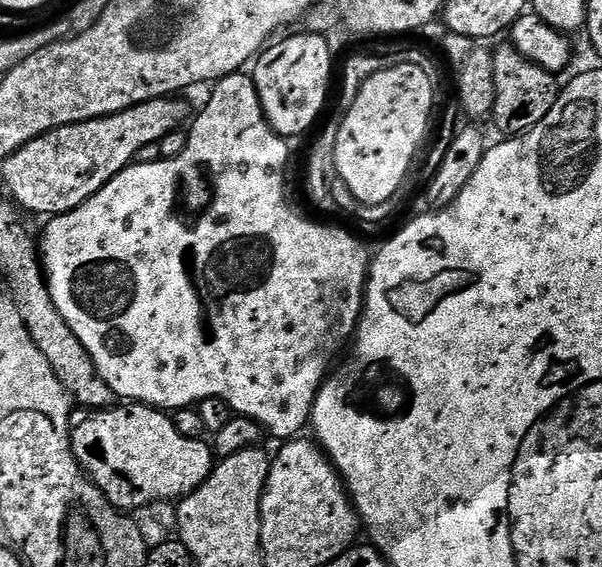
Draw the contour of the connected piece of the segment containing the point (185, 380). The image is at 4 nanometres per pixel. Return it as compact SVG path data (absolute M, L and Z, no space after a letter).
M238 73L218 79L210 91L213 92L210 93L209 100L205 103L205 108L198 113L193 127L190 126L188 128L189 140L183 149L183 153L179 153L179 157L171 157L170 159L154 158L154 163L134 162L132 165L123 168L113 180L107 181L97 193L85 203L79 205L78 208L75 208L75 210L67 212L65 215L52 216L46 222L49 224L45 227L45 236L40 236L39 239L40 261L43 264L45 283L49 287L51 299L55 303L56 309L62 314L63 321L71 327L75 337L83 343L83 348L90 354L91 361L94 362L99 377L111 387L118 400L144 403L147 407L156 407L166 413L174 413L182 408L192 408L194 405L201 404L207 398L221 398L227 403L233 413L246 415L249 419L255 420L268 434L270 431L277 438L277 441L288 441L298 438L304 432L301 430L304 427L306 430L310 426L317 391L324 385L331 368L334 366L333 358L341 350L344 352L347 344L356 336L357 322L361 319L361 313L365 309L365 284L369 282L371 251L368 251L351 232L344 231L341 227L324 227L321 223L312 223L311 220L304 219L301 215L296 215L289 208L289 203L285 200L285 166L289 163L289 147L285 143L288 142L286 136L280 135L267 121L267 117L261 108L261 98L257 92L257 87L253 83L252 74Z

